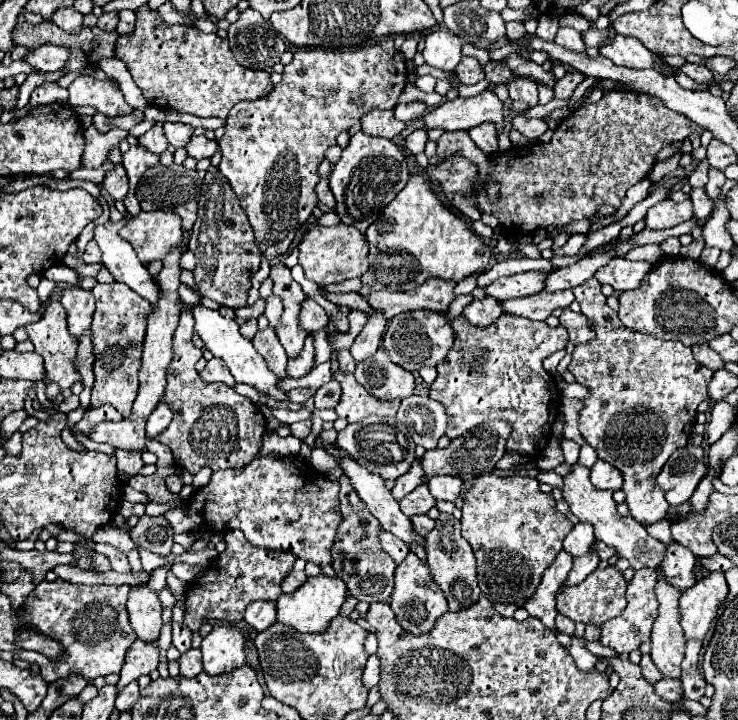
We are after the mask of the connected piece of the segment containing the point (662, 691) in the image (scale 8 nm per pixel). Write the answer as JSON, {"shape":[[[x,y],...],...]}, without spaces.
{"shape":[[[661,679],[657,685],[655,685],[655,693],[657,697],[661,697],[663,701],[669,701],[669,703],[675,703],[683,689],[681,689],[681,681],[675,681],[675,679]]]}

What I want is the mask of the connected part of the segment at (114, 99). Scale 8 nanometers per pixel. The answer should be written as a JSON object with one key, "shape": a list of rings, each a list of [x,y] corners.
{"shape":[[[79,75],[69,85],[69,103],[71,105],[91,105],[109,117],[133,113],[133,107],[127,105],[115,81],[109,81],[109,79],[99,81],[91,75]]]}

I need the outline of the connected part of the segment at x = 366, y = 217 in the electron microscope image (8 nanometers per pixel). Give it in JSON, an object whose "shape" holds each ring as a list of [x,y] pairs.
{"shape":[[[363,131],[355,133],[349,145],[343,149],[341,159],[333,165],[329,187],[337,199],[335,211],[341,215],[341,223],[353,225],[365,233],[365,229],[377,219],[387,203],[407,185],[409,171],[405,155],[391,139],[371,137]]]}

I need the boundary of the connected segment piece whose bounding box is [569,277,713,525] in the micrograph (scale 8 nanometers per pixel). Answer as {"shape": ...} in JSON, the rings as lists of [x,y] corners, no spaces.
{"shape":[[[587,279],[585,283],[577,285],[573,289],[575,299],[581,305],[583,315],[589,317],[597,337],[587,345],[577,345],[573,351],[573,361],[569,363],[569,371],[573,373],[575,381],[581,385],[587,385],[591,389],[591,397],[583,401],[581,419],[579,419],[579,431],[585,437],[585,441],[597,451],[599,459],[609,461],[617,469],[621,469],[625,481],[623,491],[627,495],[627,507],[629,515],[637,519],[639,523],[653,525],[661,519],[665,519],[669,503],[665,499],[665,491],[661,491],[655,483],[657,471],[665,465],[665,461],[671,457],[671,453],[683,445],[687,445],[687,439],[695,425],[697,405],[709,397],[707,387],[709,379],[713,377],[713,371],[699,365],[693,359],[693,353],[689,347],[677,341],[661,341],[653,339],[651,335],[641,335],[637,331],[629,331],[617,317],[617,311],[609,309],[605,303],[605,295],[601,293],[601,283],[597,279]]]}

